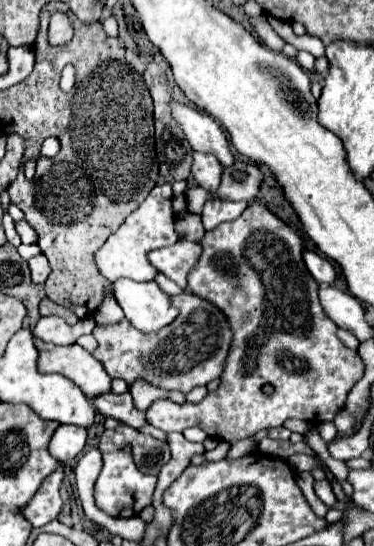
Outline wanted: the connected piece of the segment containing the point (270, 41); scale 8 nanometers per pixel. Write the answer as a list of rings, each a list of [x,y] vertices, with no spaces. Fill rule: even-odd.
[[[250,19],[254,31],[258,31],[258,37],[264,41],[266,47],[270,47],[272,51],[282,51],[282,47],[286,45],[286,41],[268,25],[266,19]]]

